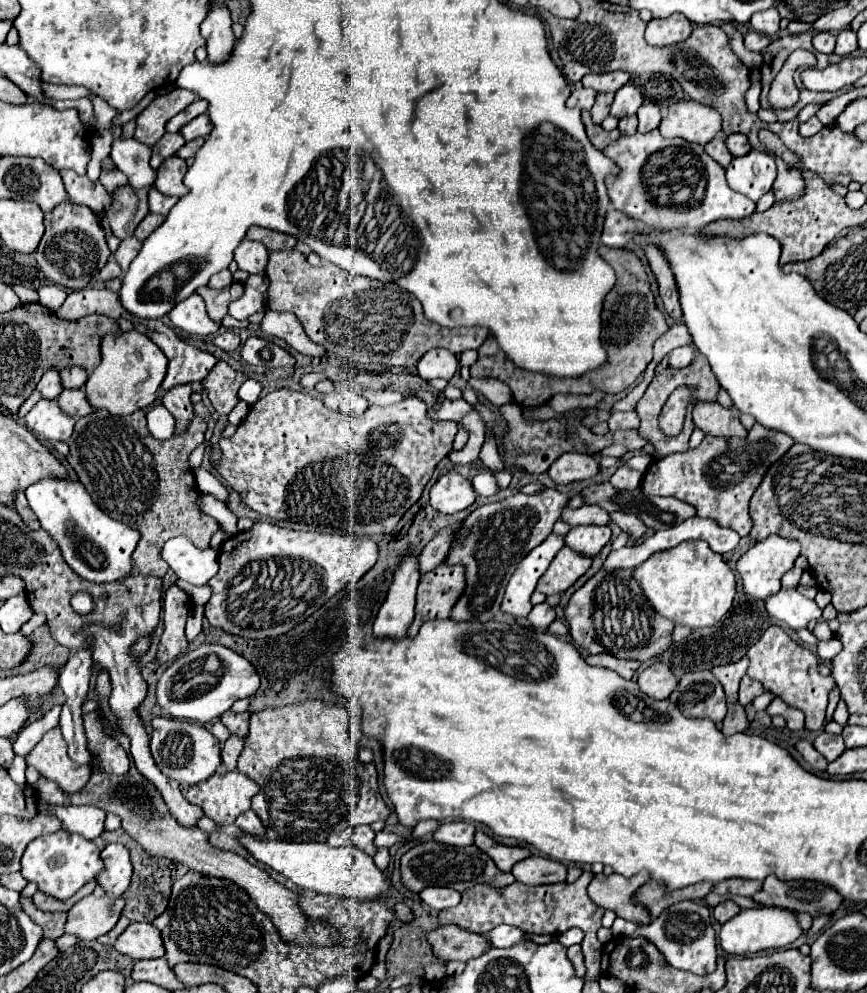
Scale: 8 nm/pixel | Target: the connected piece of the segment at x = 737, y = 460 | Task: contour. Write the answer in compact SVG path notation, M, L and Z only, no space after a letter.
M755 424L745 438L705 436L697 448L655 460L643 476L641 490L653 496L677 496L679 500L693 504L699 518L711 518L725 528L735 528L739 536L747 536L753 526L749 516L749 500L753 492L773 462L777 462L793 444L791 436L761 428L761 424Z

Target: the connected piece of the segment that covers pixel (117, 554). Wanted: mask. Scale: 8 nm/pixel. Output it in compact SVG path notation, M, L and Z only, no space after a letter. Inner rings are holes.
M45 478L37 484L31 484L25 490L27 502L35 516L41 522L41 528L51 536L51 540L59 546L65 562L71 566L75 574L89 582L115 582L123 576L129 576L133 570L133 556L140 533L131 526L113 520L101 508L97 508L91 496L85 492L79 480L61 480L61 478Z

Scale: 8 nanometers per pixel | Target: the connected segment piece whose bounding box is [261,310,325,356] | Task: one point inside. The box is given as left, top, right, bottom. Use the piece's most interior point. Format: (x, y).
(283, 325)

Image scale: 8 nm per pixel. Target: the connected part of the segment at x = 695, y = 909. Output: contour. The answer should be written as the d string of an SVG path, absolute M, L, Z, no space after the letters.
M677 902L661 912L661 916L653 918L651 924L639 928L637 936L645 936L649 942L653 942L673 968L687 970L699 976L711 974L715 970L715 930L711 926L711 912L705 902Z

